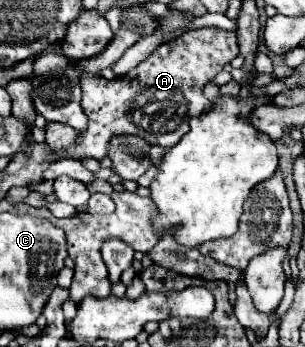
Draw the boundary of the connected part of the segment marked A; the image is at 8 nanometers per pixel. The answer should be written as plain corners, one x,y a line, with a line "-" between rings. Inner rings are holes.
203,27
197,31
187,31
175,41
167,45
159,45
139,67
131,69
125,77
119,79
103,79
97,73
83,73
81,75
81,87
83,87
83,99
81,107
83,113
87,115
87,129
79,133
77,143
65,151
55,151
51,149
51,161
59,161
65,157
73,159
103,159
105,149
109,147
109,137
117,133
139,133
149,141
149,145
161,145
163,149
171,147
177,143
187,131
189,131
189,119
208,112
212,103
205,99
203,87
215,79
215,75
233,59
239,55
239,45
237,37
233,31
223,31
217,27

